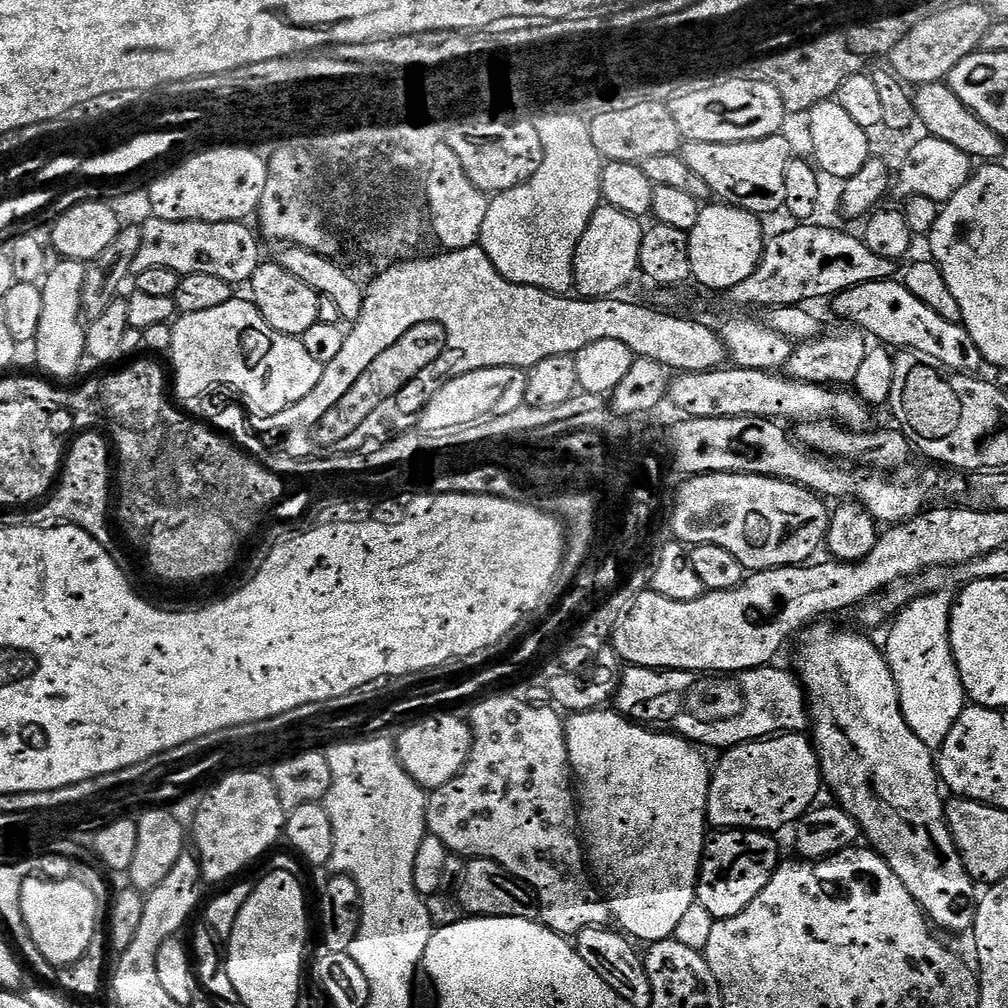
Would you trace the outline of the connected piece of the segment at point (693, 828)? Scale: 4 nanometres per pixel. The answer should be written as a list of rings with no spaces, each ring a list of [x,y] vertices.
[[[597,710],[595,712],[577,712],[566,720],[568,734],[568,757],[572,763],[574,791],[577,795],[578,820],[582,825],[582,844],[585,859],[593,877],[603,890],[613,921],[619,923],[619,929],[629,937],[642,940],[644,944],[671,939],[677,930],[679,920],[695,903],[697,878],[700,875],[701,858],[708,837],[708,791],[710,790],[710,764],[704,761],[699,747],[679,734],[668,732],[651,732],[640,724],[632,724],[629,717],[620,715],[615,710]]]

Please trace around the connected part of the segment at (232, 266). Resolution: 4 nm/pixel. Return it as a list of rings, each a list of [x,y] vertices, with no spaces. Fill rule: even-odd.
[[[149,215],[148,221],[140,224],[142,246],[134,258],[131,270],[133,277],[143,274],[154,266],[163,266],[165,270],[174,270],[179,276],[190,274],[211,274],[213,278],[222,278],[222,282],[233,286],[247,285],[254,270],[262,263],[260,256],[261,237],[251,232],[247,223],[234,222],[198,222],[197,220],[163,220]]]

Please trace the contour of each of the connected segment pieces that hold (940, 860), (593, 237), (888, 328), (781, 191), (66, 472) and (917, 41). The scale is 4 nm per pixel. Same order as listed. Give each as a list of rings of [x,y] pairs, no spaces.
[[[816,622],[799,633],[798,641],[800,640],[800,645],[796,648],[796,665],[794,665],[794,671],[800,677],[800,683],[804,685],[804,689],[809,696],[810,736],[815,743],[816,753],[820,759],[820,775],[823,783],[827,787],[828,784],[832,787],[832,792],[836,795],[835,803],[844,808],[846,814],[850,814],[850,818],[854,818],[854,822],[858,822],[863,839],[867,841],[872,851],[879,854],[887,862],[890,870],[894,870],[894,874],[898,874],[898,878],[902,878],[902,886],[906,886],[906,890],[910,890],[910,894],[920,903],[924,915],[928,917],[929,921],[937,929],[945,928],[948,932],[967,933],[976,917],[974,896],[972,900],[974,882],[958,854],[956,843],[948,829],[948,822],[944,818],[946,800],[945,797],[940,797],[942,785],[938,779],[938,764],[934,759],[933,749],[927,748],[922,742],[922,738],[918,738],[918,734],[914,734],[914,730],[910,730],[910,726],[902,714],[894,674],[890,670],[888,659],[884,657],[878,644],[875,644],[872,640],[867,640],[864,636],[859,636],[856,632],[835,632],[830,625],[824,623],[828,622]]]
[[[601,206],[590,218],[576,247],[572,267],[574,288],[581,297],[602,300],[615,297],[640,272],[640,251],[645,225],[637,217],[617,208]]]
[[[899,279],[866,282],[862,286],[854,286],[850,290],[841,292],[831,301],[831,304],[833,310],[844,319],[841,321],[859,328],[873,341],[879,342],[889,349],[918,350],[922,354],[930,354],[930,358],[938,358],[938,362],[942,362],[959,372],[976,374],[981,371],[979,369],[980,364],[982,365],[980,351],[978,346],[974,346],[974,338],[970,338],[970,334],[964,329],[963,323],[955,324],[946,318],[942,318],[942,314],[938,314],[938,310],[930,310],[930,306],[926,306],[926,302],[920,301],[919,298],[914,298],[914,294],[910,294],[910,290]]]
[[[777,134],[750,142],[694,142],[687,141],[678,154],[706,186],[717,201],[732,204],[755,216],[767,218],[771,212],[781,211],[786,202],[786,166],[794,158],[792,144]]]
[[[84,430],[69,443],[54,491],[39,505],[45,525],[73,524],[90,534],[102,545],[111,549],[112,532],[108,529],[108,491],[114,488],[114,472],[108,469],[110,444],[97,430]]]
[[[983,3],[956,4],[953,8],[944,8],[941,12],[933,11],[898,46],[894,46],[890,57],[890,68],[897,79],[908,86],[921,84],[939,84],[947,81],[952,75],[954,66],[962,62],[972,52],[980,48],[982,38],[994,26],[993,13]]]

